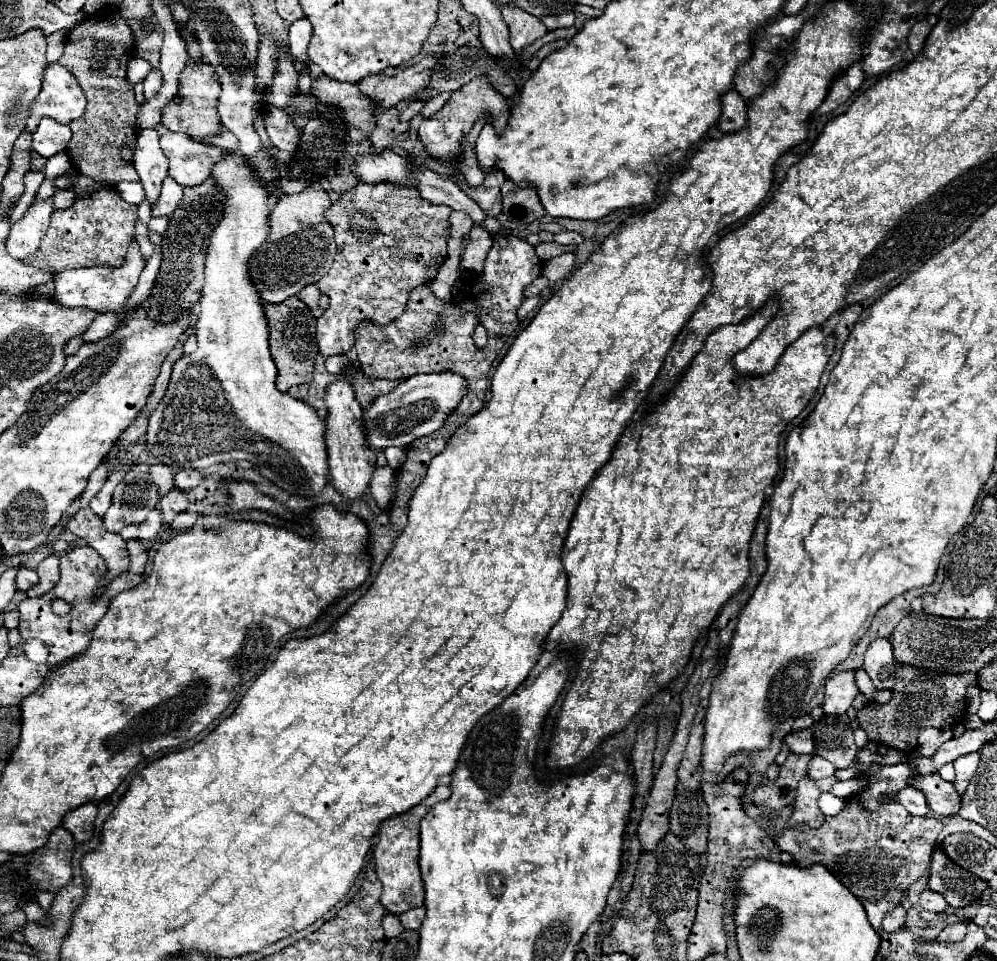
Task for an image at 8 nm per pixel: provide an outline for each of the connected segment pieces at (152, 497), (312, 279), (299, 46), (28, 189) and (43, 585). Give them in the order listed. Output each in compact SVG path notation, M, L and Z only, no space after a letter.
M135 464L113 492L113 504L157 506L157 486L149 480L149 464Z
M305 188L299 194L279 198L269 216L271 234L251 258L251 276L263 302L277 304L287 300L289 296L295 296L303 286L315 284L329 272L337 252L333 228L325 220L325 210L329 206L329 192L315 188Z
M299 18L289 26L289 50L291 50L291 56L293 56L297 68L309 66L307 44L311 40L311 32L313 32L313 28L307 18Z
M29 171L26 173L24 177L25 192L21 196L21 200L17 202L17 206L13 208L13 212L11 212L11 224L15 224L27 212L27 208L31 206L31 202L33 202L33 198L35 198L35 194L44 179L45 174L43 171Z
M45 558L37 566L37 574L39 574L39 584L35 584L33 588L27 590L29 598L43 596L55 588L55 584L59 582L59 558Z

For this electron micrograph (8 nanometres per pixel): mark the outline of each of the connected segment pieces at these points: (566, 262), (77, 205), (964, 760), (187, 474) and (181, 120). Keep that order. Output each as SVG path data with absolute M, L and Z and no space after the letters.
M573 252L561 254L557 258L551 258L551 260L545 262L541 274L547 276L549 280L553 280L553 282L559 282L559 280L563 280L565 276L571 274L571 270L575 268L575 260L577 260L577 256Z
M99 188L85 198L77 198L71 208L55 210L51 216L49 230L41 242L41 248L29 264L51 270L53 274L65 268L85 268L85 266L119 266L127 256L127 248L135 242L135 222L137 204L129 204L121 194L111 188Z
M969 752L969 754L959 756L959 758L953 762L955 772L957 772L957 778L955 778L953 784L955 784L955 790L959 792L959 796L961 796L963 790L967 788L969 780L975 776L975 766L979 764L979 760L981 760L979 752Z
M185 468L185 470L179 470L175 472L175 486L181 488L181 490L189 490L189 488L195 488L203 482L203 474L201 472L195 472L193 468Z
M203 60L189 62L183 68L181 78L179 78L179 94L173 100L169 100L169 104L163 108L163 114L161 114L163 126L173 132L187 132L189 136L197 140L205 138L207 134L217 134L221 130L221 122L217 116L219 92L221 92L221 86L217 82L217 76L211 64Z

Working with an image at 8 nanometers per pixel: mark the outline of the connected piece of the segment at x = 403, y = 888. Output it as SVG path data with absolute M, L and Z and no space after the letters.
M437 786L421 804L417 804L411 810L399 814L399 816L393 816L381 824L381 828L377 832L373 856L375 856L375 872L383 884L381 904L389 912L401 914L411 908L423 906L425 890L423 890L423 880L421 880L421 872L419 872L419 820L427 814L427 810L433 804L449 798L449 794L451 794L449 786Z

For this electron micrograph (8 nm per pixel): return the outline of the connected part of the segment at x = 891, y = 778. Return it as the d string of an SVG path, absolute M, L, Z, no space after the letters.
M871 764L855 778L865 778L865 786L845 800L845 808L837 816L827 816L819 830L807 826L781 830L775 842L783 852L793 856L793 864L799 868L823 864L831 870L833 876L859 898L871 926L879 932L885 914L901 904L911 884L927 870L943 822L937 818L911 816L901 804L885 802L907 786L911 778L907 764Z

